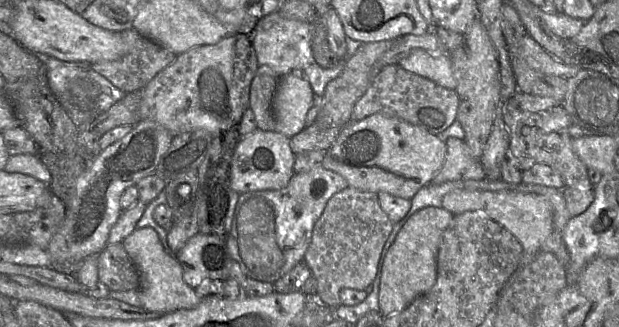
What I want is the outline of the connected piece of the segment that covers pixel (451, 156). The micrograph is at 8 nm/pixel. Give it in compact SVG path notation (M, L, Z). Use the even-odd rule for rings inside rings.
M448 138L447 153L443 166L431 183L449 181L483 180L485 171L479 159L473 157L468 145L462 139Z

